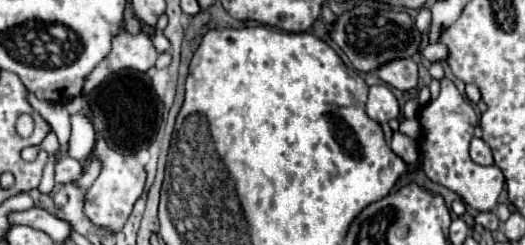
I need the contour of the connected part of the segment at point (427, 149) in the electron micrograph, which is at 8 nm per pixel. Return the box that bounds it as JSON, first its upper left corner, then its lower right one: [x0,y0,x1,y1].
[419,79,503,211]

